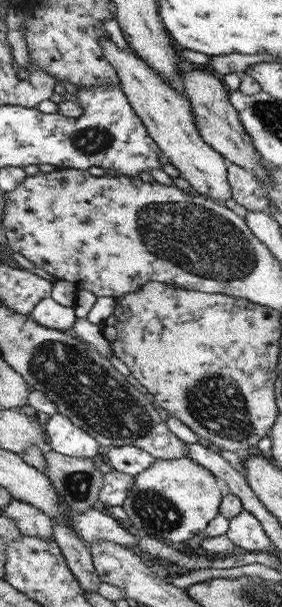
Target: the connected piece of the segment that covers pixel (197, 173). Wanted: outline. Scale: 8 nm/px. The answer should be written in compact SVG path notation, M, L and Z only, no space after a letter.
M105 36L101 41L105 57L118 72L121 88L129 98L130 105L135 109L146 124L149 134L159 145L162 153L168 157L170 164L181 173L181 177L189 182L196 195L207 195L214 202L233 199L228 180L228 169L222 154L215 150L203 137L194 122L193 107L190 100L185 98L175 88L171 87L147 65L143 58L133 49L119 49L117 45Z

